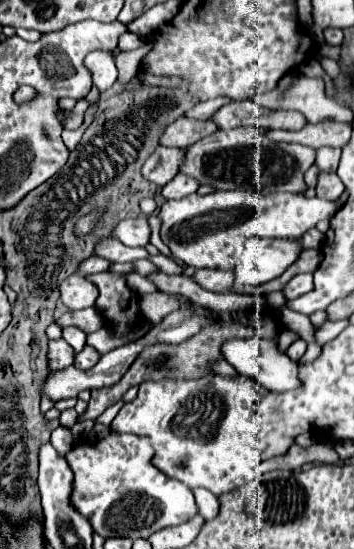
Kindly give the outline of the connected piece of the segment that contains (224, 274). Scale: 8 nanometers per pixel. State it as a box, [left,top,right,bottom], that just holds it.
[193,270,233,292]

